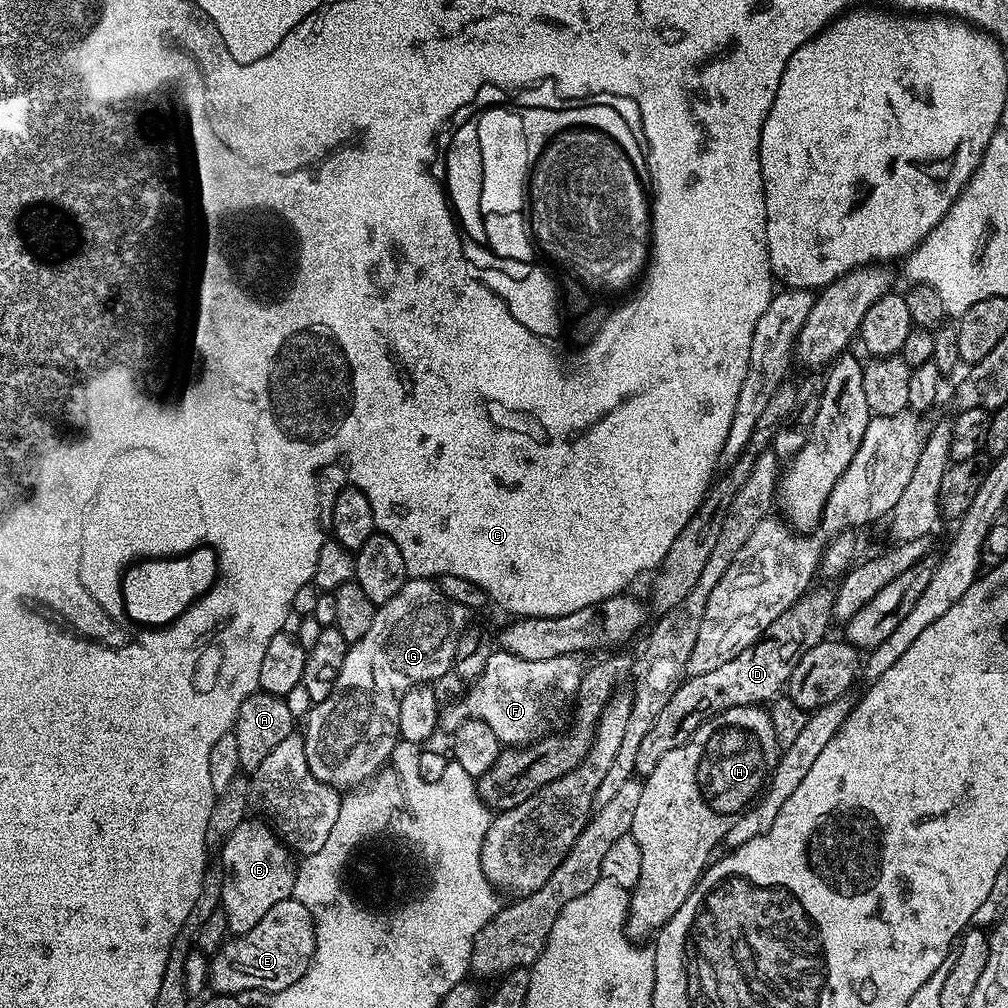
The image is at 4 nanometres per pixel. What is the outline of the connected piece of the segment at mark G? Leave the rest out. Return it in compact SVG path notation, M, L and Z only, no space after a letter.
M409 578L390 602L376 608L370 630L359 640L349 643L346 662L342 662L342 674L338 674L338 682L334 682L330 698L313 704L303 721L306 762L310 774L314 774L318 782L337 790L355 790L369 783L391 760L394 746L401 739L398 710L402 706L402 698L406 698L414 686L432 684L453 671L459 638L470 624L468 616L469 609L446 598L442 589L428 578Z

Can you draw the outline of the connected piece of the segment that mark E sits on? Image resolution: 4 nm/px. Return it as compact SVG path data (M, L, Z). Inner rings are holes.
M295 898L278 902L248 932L225 939L220 951L210 960L210 988L216 994L241 994L240 992L281 992L306 974L316 953L316 923L310 910Z

